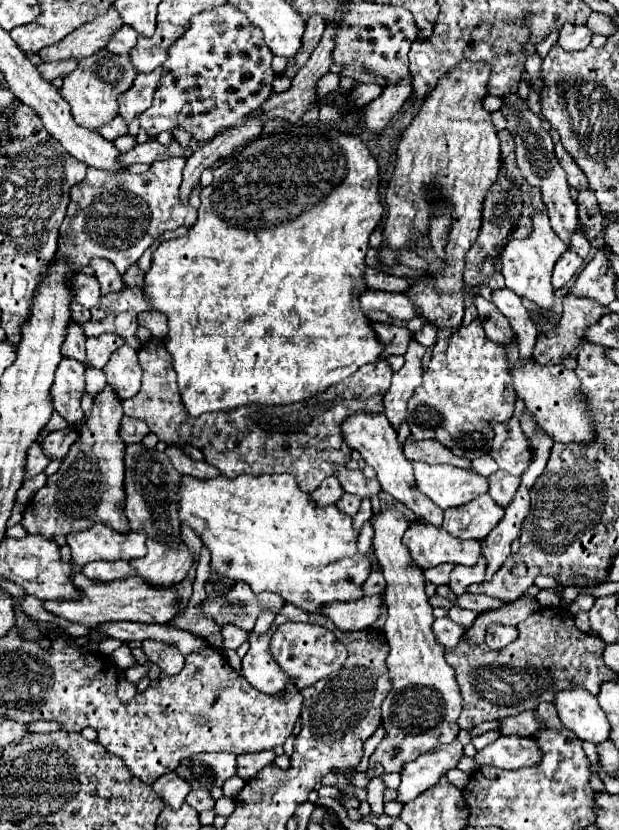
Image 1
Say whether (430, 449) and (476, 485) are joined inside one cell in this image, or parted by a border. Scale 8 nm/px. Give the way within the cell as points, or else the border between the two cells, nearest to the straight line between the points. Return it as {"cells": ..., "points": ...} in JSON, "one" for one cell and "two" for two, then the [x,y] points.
{"cells":"two","points":[[411,461],[422,461],[427,462],[431,465],[449,464],[452,466],[457,466],[458,468],[464,470],[473,470]]}

